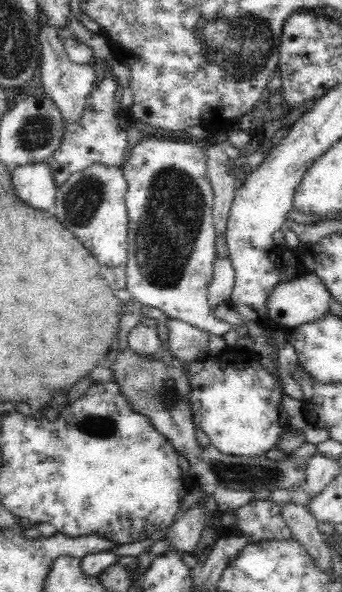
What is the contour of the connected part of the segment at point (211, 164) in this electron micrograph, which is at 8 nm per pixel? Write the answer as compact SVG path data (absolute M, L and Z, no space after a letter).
M213 144L206 155L206 176L211 184L213 192L213 221L216 227L216 234L225 234L225 226L232 202L234 200L234 178L226 169L228 157L223 151L223 145Z

